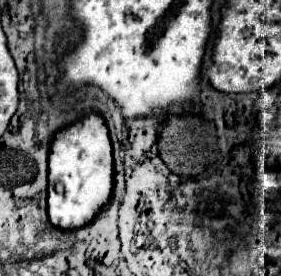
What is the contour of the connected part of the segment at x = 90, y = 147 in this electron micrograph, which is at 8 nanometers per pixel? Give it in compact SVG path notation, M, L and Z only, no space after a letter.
M85 114L71 126L61 128L49 146L49 216L63 230L81 228L93 220L111 198L113 150L107 124L99 114Z

